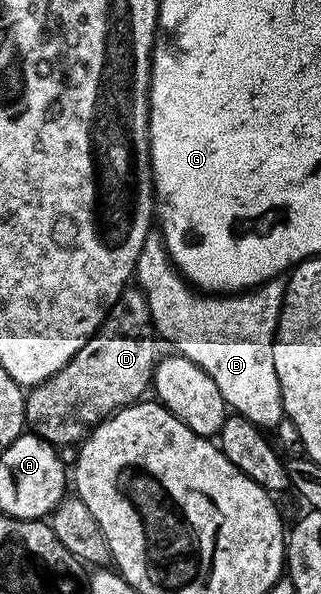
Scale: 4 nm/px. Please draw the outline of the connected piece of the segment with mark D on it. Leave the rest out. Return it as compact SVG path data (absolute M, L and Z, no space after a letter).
M138 286L125 288L118 302L114 302L114 306L100 323L100 328L86 342L86 346L82 346L82 350L78 350L72 361L58 370L58 374L46 378L46 382L36 385L27 393L24 401L27 427L43 440L50 441L53 446L79 445L104 417L111 416L128 404L137 403L147 393L144 391L152 388L152 373L158 359L156 344L158 345L158 337L150 318L150 306L146 306L146 294Z

